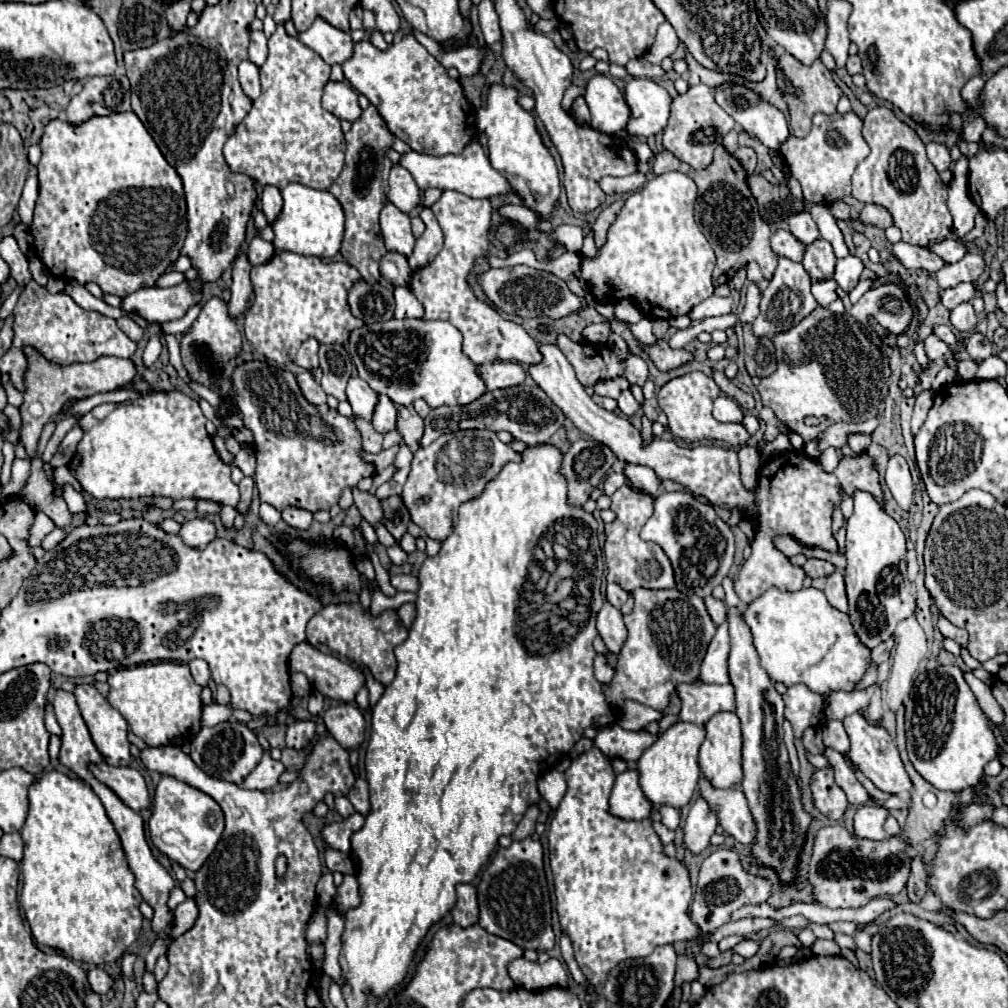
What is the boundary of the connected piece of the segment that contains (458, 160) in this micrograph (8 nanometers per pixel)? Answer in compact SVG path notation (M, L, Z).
M472 140L462 154L454 156L454 154L446 154L446 156L428 156L428 154L418 154L418 152L408 152L402 156L400 166L404 166L412 178L416 180L420 190L426 188L448 188L448 190L458 190L470 198L496 198L496 196L506 196L512 194L514 188L510 186L510 182L492 168L486 152L482 150L482 146Z

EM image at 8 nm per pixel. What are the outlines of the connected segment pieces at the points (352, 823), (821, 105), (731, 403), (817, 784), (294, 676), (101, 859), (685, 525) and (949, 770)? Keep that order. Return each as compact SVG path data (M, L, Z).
M352 814L342 822L334 822L330 826L324 828L322 838L328 846L340 850L340 852L352 852L352 844L350 838L354 832L358 832L364 826L364 816L362 814Z
M784 52L778 58L778 66L776 68L796 88L794 94L782 94L782 100L786 102L788 112L790 112L790 126L794 130L794 136L804 138L810 132L810 120L812 120L812 116L816 112L822 112L822 114L834 114L836 112L836 104L838 104L838 100L842 96L842 90L832 80L832 72L820 60L816 60L810 66L804 66L796 58L792 58L788 52Z
M720 396L714 400L712 416L718 422L742 422L742 418L744 418L738 402L734 398L728 398L728 396Z
M818 768L812 772L810 778L810 790L812 790L812 802L814 808L824 814L830 820L842 820L848 798L846 792L834 782L834 768Z
M292 672L290 674L290 684L292 684L292 692L296 696L306 696L310 692L310 684L308 684L308 678L302 674L302 672Z
M50 770L46 772L44 776L40 776L32 786L30 786L30 810L28 810L28 818L26 818L26 824L24 828L20 830L22 834L22 840L24 840L24 860L22 860L22 896L20 896L20 902L22 902L22 908L24 908L24 914L30 922L30 928L32 928L32 936L38 944L44 944L44 946L50 946L50 948L56 948L60 950L64 956L68 958L74 958L74 960L80 960L80 962L88 962L88 964L108 964L108 962L116 962L124 952L126 948L138 938L140 930L142 930L142 922L144 922L144 916L140 912L140 904L142 904L142 894L138 892L136 884L134 884L134 874L128 866L128 860L126 860L126 854L122 850L122 842L120 842L120 836L116 834L112 822L108 820L106 812L104 812L104 806L100 802L100 798L94 794L94 790L84 784L82 780L78 778L70 778L66 774L60 774L56 770Z
M662 492L656 496L654 514L644 524L640 538L660 544L672 562L676 588L700 598L712 594L712 588L722 582L734 560L734 536L730 526L710 504L696 500L690 492Z
M938 666L916 678L906 702L906 740L916 772L934 788L956 794L974 788L984 778L984 766L998 756L990 718L978 706L958 666Z

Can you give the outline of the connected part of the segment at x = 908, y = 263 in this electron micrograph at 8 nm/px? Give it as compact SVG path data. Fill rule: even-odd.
M906 242L894 244L894 256L906 266L906 268L924 268L928 272L938 272L940 268L948 266L940 256L930 252L928 248L918 248L918 246L908 246Z

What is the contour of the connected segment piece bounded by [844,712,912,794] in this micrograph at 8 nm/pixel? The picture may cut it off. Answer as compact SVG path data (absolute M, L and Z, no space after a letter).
M858 712L844 718L846 734L850 736L850 758L852 762L874 782L876 788L888 794L900 794L900 790L912 790L912 782L904 770L898 748L884 728L870 726Z

